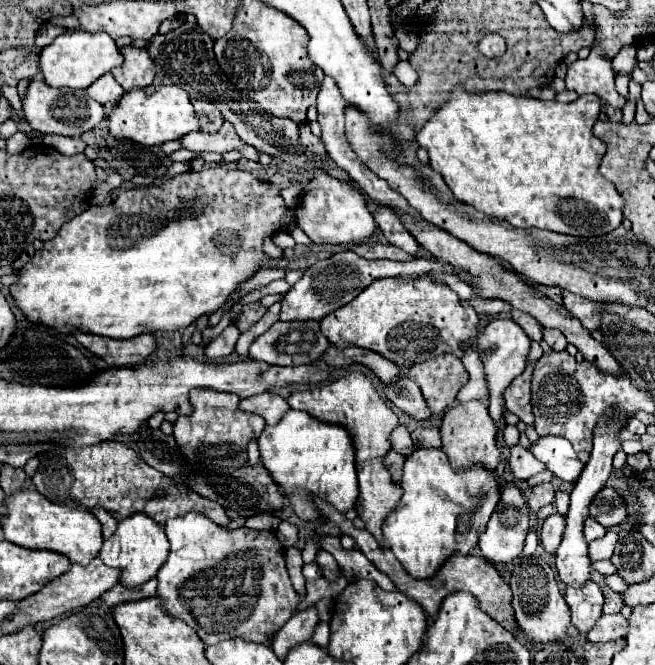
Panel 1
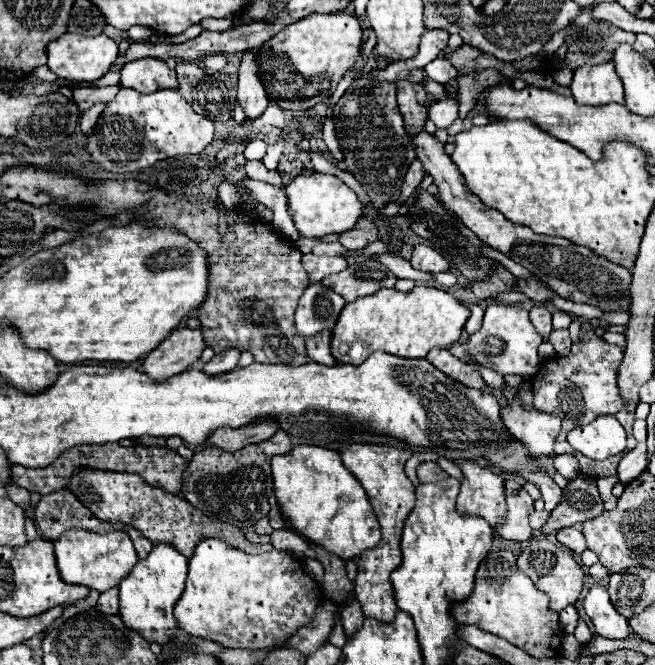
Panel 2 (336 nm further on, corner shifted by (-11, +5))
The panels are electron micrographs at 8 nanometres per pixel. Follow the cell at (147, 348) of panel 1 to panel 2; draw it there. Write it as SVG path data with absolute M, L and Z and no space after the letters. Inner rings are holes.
M175 329L157 349L153 349L145 361L143 371L151 379L167 379L177 373L183 373L191 367L207 347L201 329Z

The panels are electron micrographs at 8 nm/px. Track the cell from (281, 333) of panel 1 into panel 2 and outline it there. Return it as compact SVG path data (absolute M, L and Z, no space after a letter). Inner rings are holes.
M313 283L309 285L301 299L295 313L295 327L303 337L311 337L321 329L333 329L345 301L333 289Z

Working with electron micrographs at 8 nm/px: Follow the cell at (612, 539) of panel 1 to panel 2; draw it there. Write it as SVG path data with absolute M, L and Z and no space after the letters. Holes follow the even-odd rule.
M565 527L565 529L561 529L557 533L557 541L561 545L565 545L567 549L571 549L573 553L577 553L577 555L581 555L587 549L585 537L583 537L583 533L577 527Z

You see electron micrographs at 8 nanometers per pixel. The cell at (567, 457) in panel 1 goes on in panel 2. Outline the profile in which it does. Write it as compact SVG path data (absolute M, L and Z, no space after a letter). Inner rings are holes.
M519 401L503 407L501 417L511 435L515 435L523 445L527 445L527 449L535 457L553 453L555 439L561 431L559 417L537 409L525 409L525 405Z

